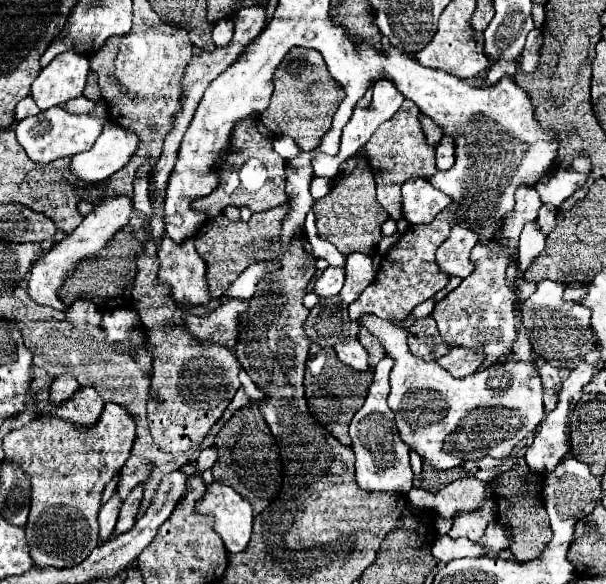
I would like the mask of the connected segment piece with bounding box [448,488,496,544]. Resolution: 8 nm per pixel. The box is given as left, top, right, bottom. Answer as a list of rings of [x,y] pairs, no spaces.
[[[488,488],[488,502],[482,510],[478,512],[472,512],[472,514],[460,514],[448,536],[450,538],[468,538],[476,544],[476,540],[482,540],[484,538],[484,532],[486,532],[486,526],[496,518],[496,504],[494,504],[494,496],[492,496],[492,490]]]

